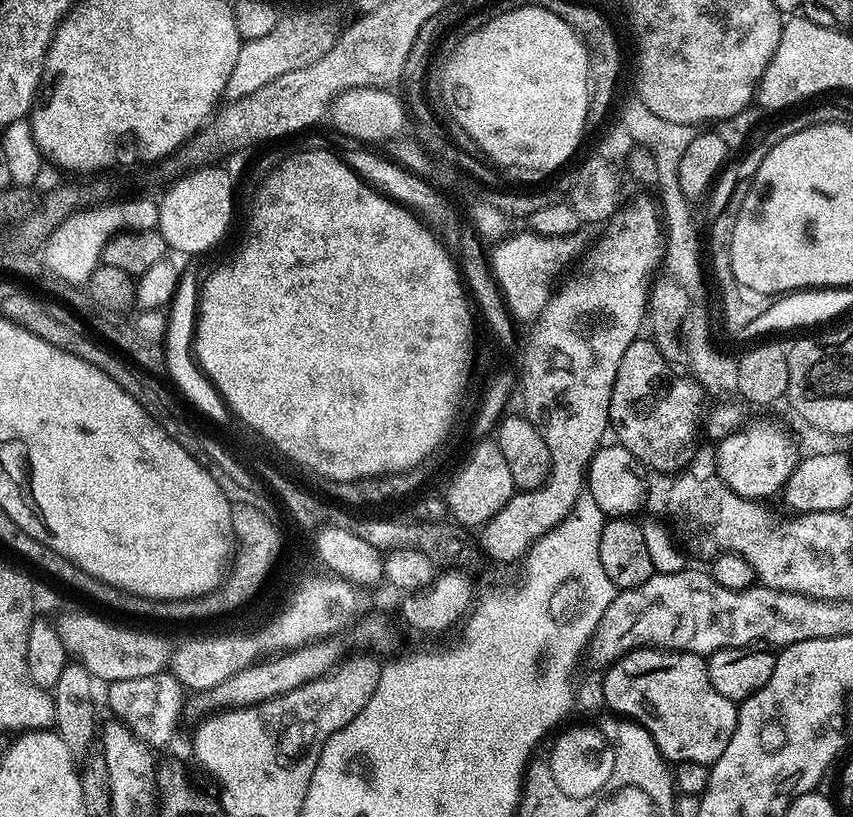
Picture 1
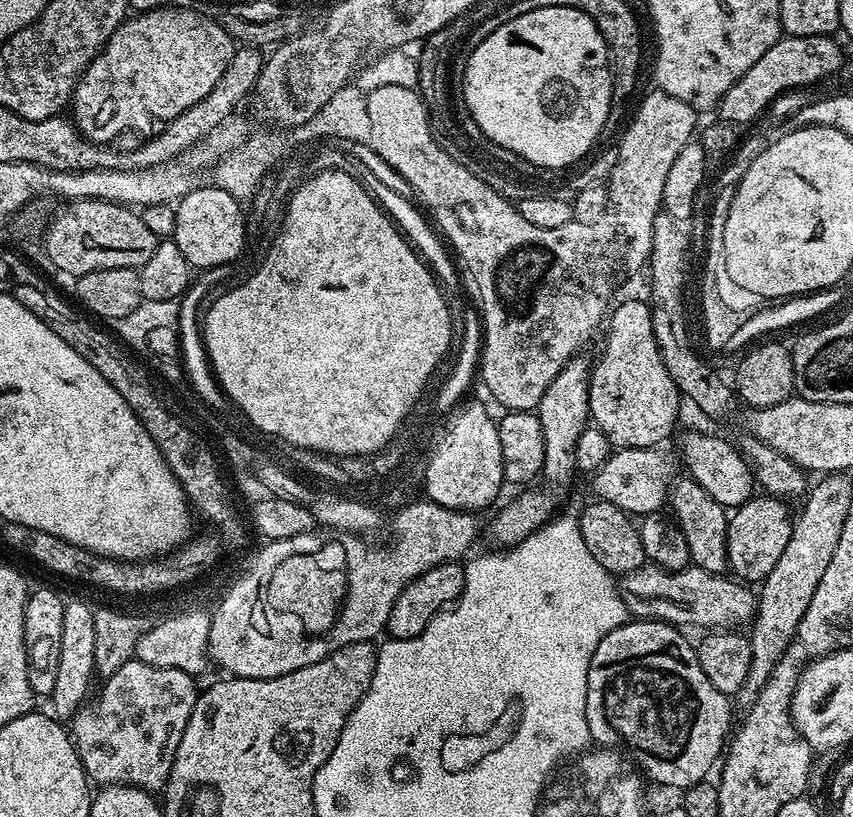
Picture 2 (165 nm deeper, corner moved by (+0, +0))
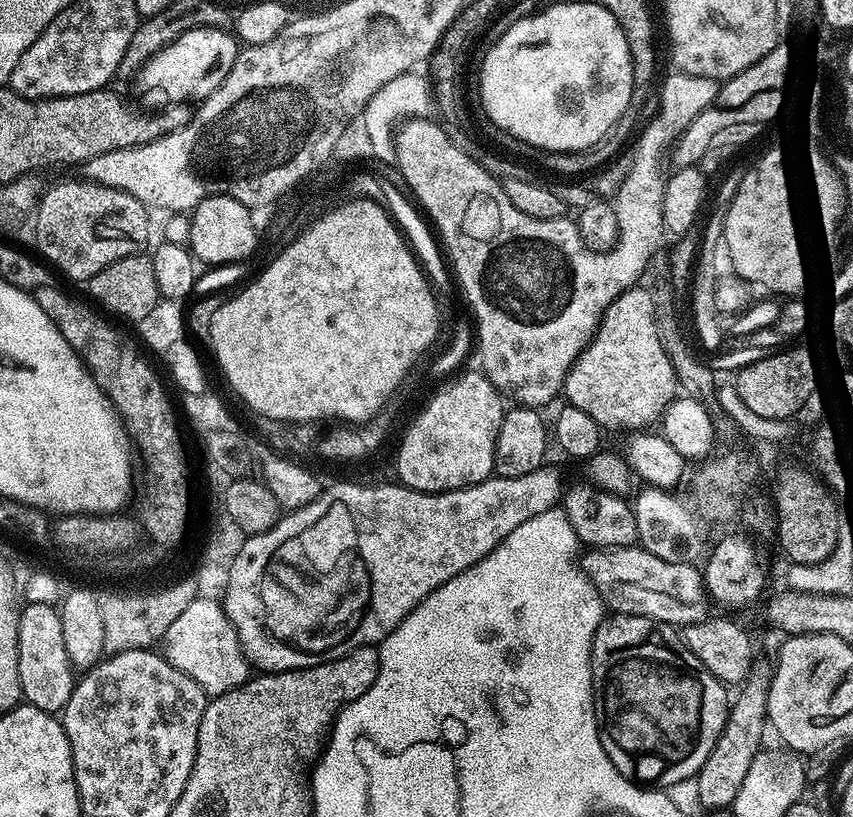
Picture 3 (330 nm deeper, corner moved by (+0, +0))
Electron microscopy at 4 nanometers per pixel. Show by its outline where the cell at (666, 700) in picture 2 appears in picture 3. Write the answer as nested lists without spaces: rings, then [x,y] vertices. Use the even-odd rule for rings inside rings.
[[[612,614],[609,615],[603,622],[600,623],[600,629],[596,631],[596,638],[592,642],[592,651],[594,653],[594,664],[597,669],[600,668],[602,671],[604,671],[604,676],[608,681],[604,684],[604,704],[602,700],[602,716],[604,719],[604,716],[606,719],[608,719],[608,728],[606,724],[606,732],[608,735],[608,732],[610,735],[612,735],[612,740],[614,743],[617,744],[618,747],[621,748],[622,751],[625,752],[626,755],[632,756],[632,768],[636,773],[634,773],[635,779],[639,781],[641,785],[644,786],[655,786],[657,789],[660,790],[667,790],[669,787],[671,787],[672,784],[682,782],[684,779],[690,779],[692,777],[695,777],[696,773],[700,771],[701,766],[703,766],[706,761],[708,761],[708,755],[714,750],[714,746],[716,743],[720,740],[720,735],[722,734],[722,730],[724,729],[724,722],[728,719],[728,713],[730,711],[730,700],[729,697],[724,697],[724,691],[726,691],[725,685],[721,683],[719,680],[717,680],[715,677],[711,675],[707,671],[707,669],[704,668],[703,662],[699,660],[698,657],[695,656],[694,653],[689,651],[689,645],[685,643],[684,640],[680,641],[678,637],[676,637],[677,629],[672,626],[665,627],[663,629],[664,631],[664,640],[662,637],[659,636],[658,633],[655,632],[654,629],[652,629],[652,626],[654,626],[654,620],[650,616],[622,616],[619,614]]]

